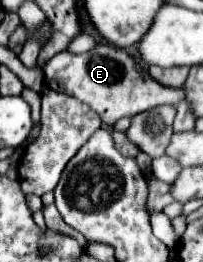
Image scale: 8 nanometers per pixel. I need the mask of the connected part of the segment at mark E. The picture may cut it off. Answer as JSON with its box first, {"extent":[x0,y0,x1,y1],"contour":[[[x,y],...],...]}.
{"extent":[43,43,185,127],"contour":[[[103,43],[81,55],[75,55],[71,51],[61,51],[47,61],[43,73],[51,89],[67,93],[87,103],[95,113],[99,113],[103,125],[109,127],[113,127],[121,117],[133,117],[137,113],[155,109],[157,105],[177,105],[179,101],[185,99],[183,87],[175,89],[161,85],[123,49]]]}

